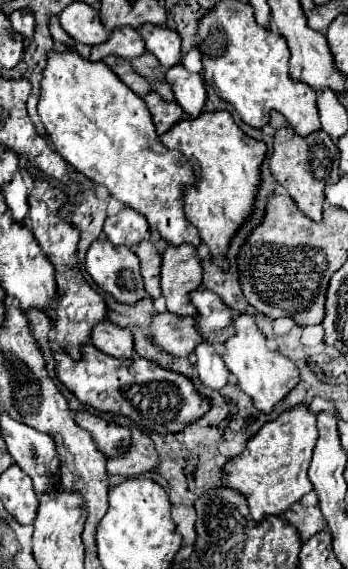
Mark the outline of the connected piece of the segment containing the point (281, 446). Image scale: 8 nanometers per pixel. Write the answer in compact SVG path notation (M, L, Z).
M296 405L294 409L284 411L274 421L264 423L260 431L246 443L246 449L240 455L228 459L228 463L222 467L222 475L226 475L222 487L236 489L246 499L254 521L262 521L266 515L282 515L290 505L294 505L306 493L312 491L312 483L308 481L306 473L310 467L314 445L316 445L316 415L308 413L306 405Z

